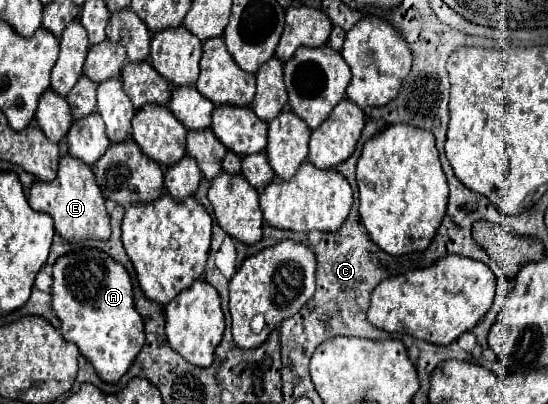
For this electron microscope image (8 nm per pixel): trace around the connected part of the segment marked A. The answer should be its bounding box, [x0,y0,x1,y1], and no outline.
[52,248,144,382]

